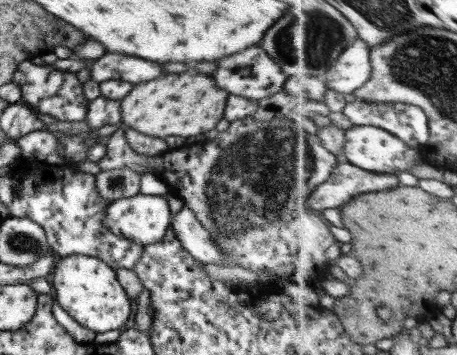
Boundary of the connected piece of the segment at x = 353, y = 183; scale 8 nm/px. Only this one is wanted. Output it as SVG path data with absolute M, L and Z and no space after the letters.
M340 160L334 167L332 176L306 199L308 208L323 212L328 209L340 209L354 196L364 192L380 192L398 186L396 174L370 172L346 160Z

